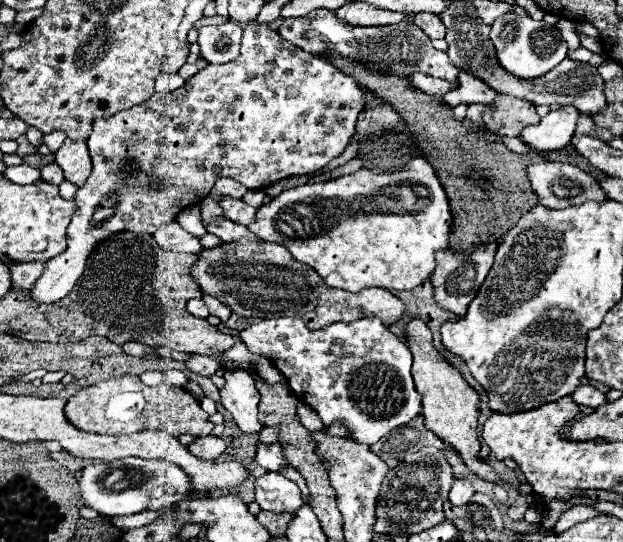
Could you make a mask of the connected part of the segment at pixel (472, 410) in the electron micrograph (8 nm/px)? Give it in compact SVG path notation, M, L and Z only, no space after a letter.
M419 318L411 320L405 326L405 342L413 354L413 382L417 392L423 396L423 418L425 418L425 428L429 428L431 432L435 432L449 448L457 450L461 454L461 458L465 460L465 464L483 480L487 482L495 482L495 470L491 466L487 466L481 458L479 458L479 440L475 436L477 430L477 418L479 418L479 396L477 392L465 382L465 378L451 366L445 362L445 358L435 350L435 346L431 344L431 330L427 328L427 324Z

